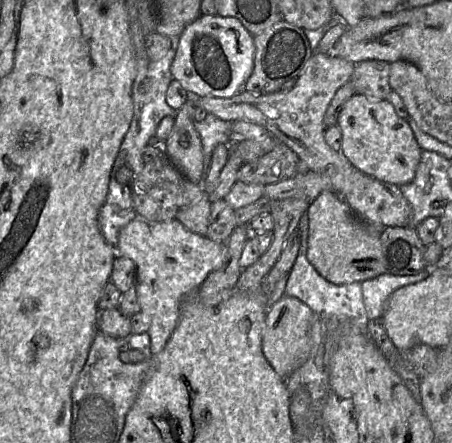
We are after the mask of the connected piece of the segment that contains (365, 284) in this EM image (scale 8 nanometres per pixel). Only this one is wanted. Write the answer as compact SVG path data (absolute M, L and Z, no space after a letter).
M427 268L416 275L379 275L361 282L363 302L368 321L382 317L390 295L397 289L418 283L426 279L432 268Z

